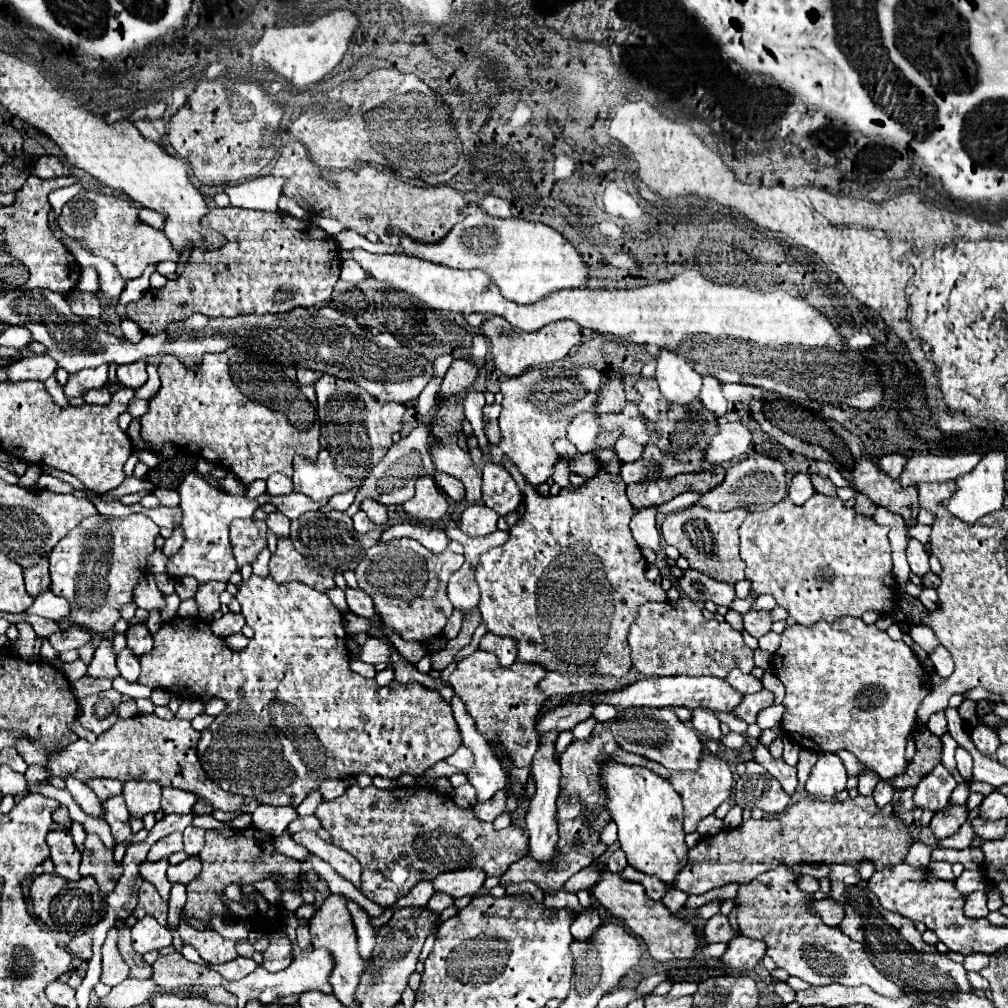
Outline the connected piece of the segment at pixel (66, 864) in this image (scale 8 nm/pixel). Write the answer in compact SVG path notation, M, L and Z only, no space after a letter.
M52 830L46 838L50 846L50 860L56 866L56 874L66 880L80 880L80 852L70 836L70 832L64 830Z

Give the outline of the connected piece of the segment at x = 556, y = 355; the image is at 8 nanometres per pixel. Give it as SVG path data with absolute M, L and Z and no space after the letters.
M494 316L490 320L484 320L480 326L480 332L484 334L486 340L490 340L494 348L494 364L496 368L506 374L506 376L518 376L526 368L546 364L546 362L556 362L568 356L568 352L580 342L580 326L572 320L562 320L562 322L552 322L536 332L520 332L520 328L512 328L508 320Z

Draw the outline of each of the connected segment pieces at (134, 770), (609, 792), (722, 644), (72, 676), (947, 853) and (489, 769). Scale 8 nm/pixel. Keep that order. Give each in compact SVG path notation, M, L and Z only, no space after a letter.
M136 714L126 720L118 720L110 730L102 732L94 744L88 740L76 740L64 750L48 750L48 772L66 780L68 776L88 782L92 778L116 778L120 782L140 780L140 782L158 782L160 786L180 788L196 794L212 804L214 810L236 812L244 804L244 796L224 792L204 774L200 760L196 756L196 740L200 732L190 726L190 720L160 720L154 714Z
M612 758L600 764L600 788L606 792L606 808L618 824L618 840L628 864L644 874L654 874L672 884L680 868L688 862L688 846L682 830L682 800L672 784L644 766L620 764Z
M682 596L678 602L648 602L640 606L640 612L630 626L628 634L628 644L632 650L632 664L646 676L716 676L716 678L726 678L726 674L732 668L740 668L742 672L752 672L754 660L752 660L752 650L744 644L742 634L732 630L726 622L718 620L706 620L702 616L702 610L696 602L690 598Z
M74 660L74 662L70 662L70 664L64 664L62 666L62 672L64 672L64 676L70 680L70 682L74 682L74 680L78 680L78 678L82 678L82 666L86 666L84 664L84 660Z
M934 848L932 850L932 860L944 860L944 862L962 862L964 868L968 870L980 870L980 864L984 862L984 854L980 850L942 850Z
M454 694L450 704L452 704L454 720L460 726L464 746L468 746L474 754L474 766L468 772L468 782L476 788L476 800L486 802L498 790L502 790L506 786L506 772L502 770L502 764L500 764L498 756L492 752L488 740L478 732L474 720L466 712L462 700Z

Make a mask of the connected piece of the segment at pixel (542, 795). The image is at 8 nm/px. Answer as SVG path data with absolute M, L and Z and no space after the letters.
M550 732L540 736L540 748L536 752L532 764L532 778L536 782L536 794L530 798L530 808L526 812L526 828L530 836L530 856L536 862L552 862L558 856L558 824L556 824L556 798L558 798L558 782L560 782L560 766L554 758L554 742L558 734Z

